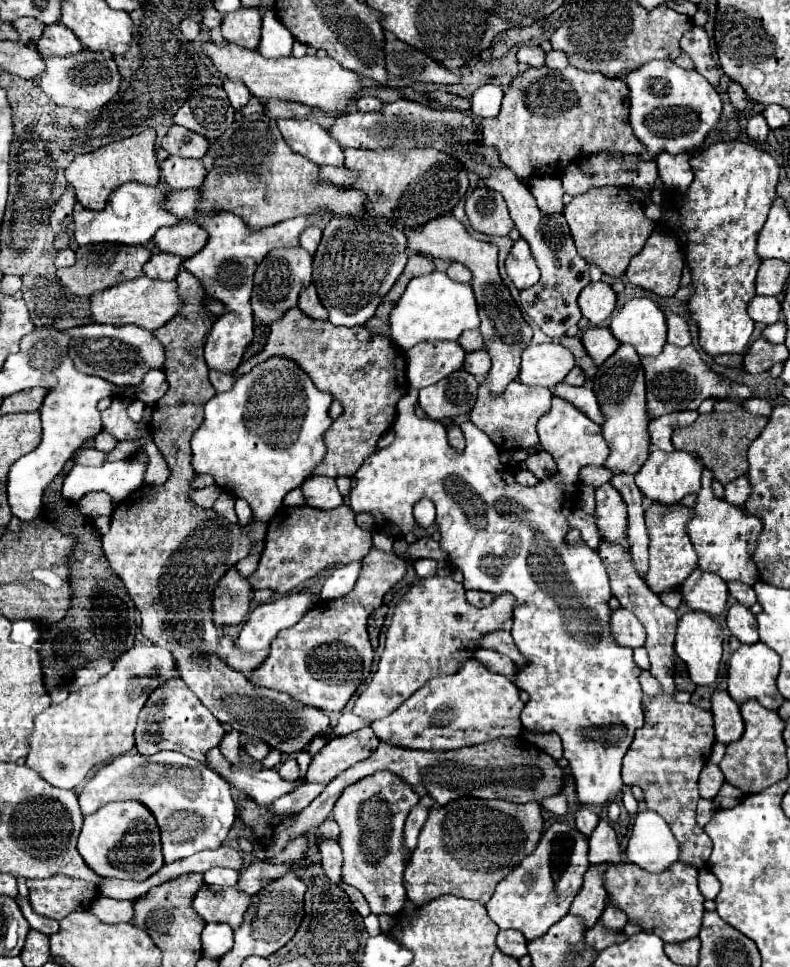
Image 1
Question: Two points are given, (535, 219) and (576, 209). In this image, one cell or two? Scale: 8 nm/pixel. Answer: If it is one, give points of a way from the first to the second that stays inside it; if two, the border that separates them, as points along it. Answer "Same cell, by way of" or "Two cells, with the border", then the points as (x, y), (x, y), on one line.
Two cells, with the border (563, 213), (569, 225), (577, 252), (590, 265)

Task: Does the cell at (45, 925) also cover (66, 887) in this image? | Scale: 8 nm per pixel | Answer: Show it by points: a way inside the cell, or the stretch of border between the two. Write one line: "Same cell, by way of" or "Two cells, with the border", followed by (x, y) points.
Two cells, with the border (28, 898), (30, 900), (31, 906), (33, 907), (33, 910), (37, 914), (40, 914), (41, 916), (53, 920), (60, 921)

